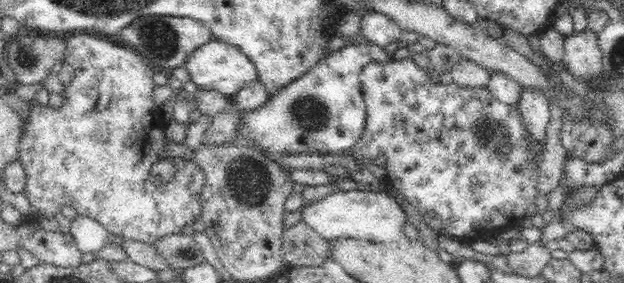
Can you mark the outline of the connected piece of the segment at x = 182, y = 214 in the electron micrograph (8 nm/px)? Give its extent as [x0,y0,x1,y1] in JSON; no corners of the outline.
[18,33,206,245]

